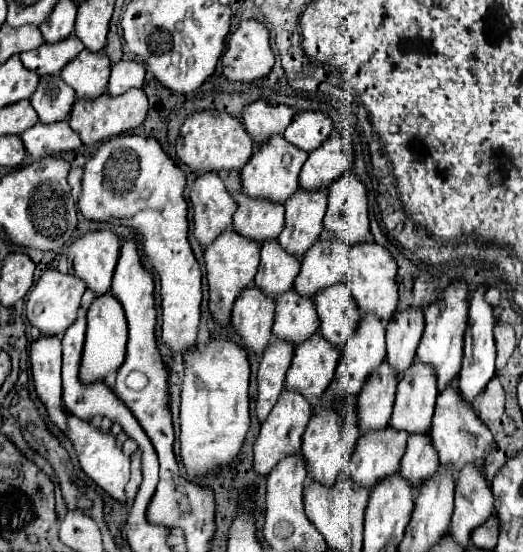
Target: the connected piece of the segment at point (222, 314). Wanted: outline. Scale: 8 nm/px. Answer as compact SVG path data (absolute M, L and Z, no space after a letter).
M226 229L210 245L204 247L204 263L206 263L208 285L210 285L210 311L214 319L222 323L222 327L228 327L234 299L248 283L254 281L260 263L260 245L258 241L236 233L234 229Z

